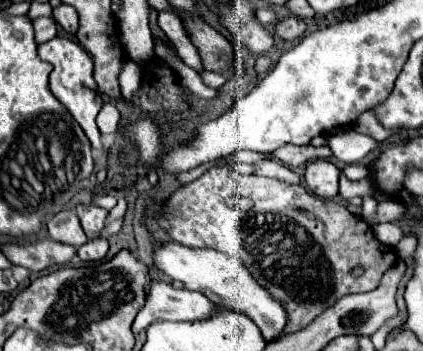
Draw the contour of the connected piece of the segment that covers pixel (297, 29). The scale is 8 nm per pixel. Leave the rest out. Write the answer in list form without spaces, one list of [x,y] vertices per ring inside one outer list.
[[[284,18],[274,26],[276,36],[280,36],[284,40],[300,38],[304,34],[304,30],[306,30],[306,24],[300,18]]]

